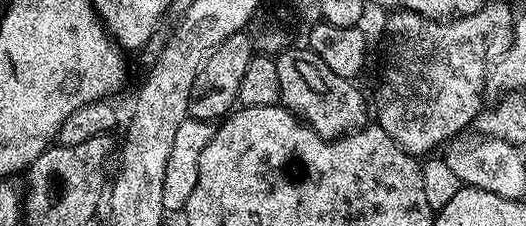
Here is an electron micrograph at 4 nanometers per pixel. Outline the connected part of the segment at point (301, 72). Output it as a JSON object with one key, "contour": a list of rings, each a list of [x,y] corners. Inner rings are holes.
{"contour":[[[286,48],[275,58],[279,88],[281,89],[280,105],[296,114],[298,119],[313,129],[316,134],[327,139],[341,138],[345,134],[354,134],[356,130],[363,129],[370,121],[371,110],[370,107],[369,110],[365,107],[365,98],[361,95],[360,88],[356,86],[358,83],[343,76],[335,76],[335,72],[331,72],[331,68],[327,68],[327,64],[323,64],[323,60],[319,60],[319,56],[314,50],[308,48],[293,49]]]}

